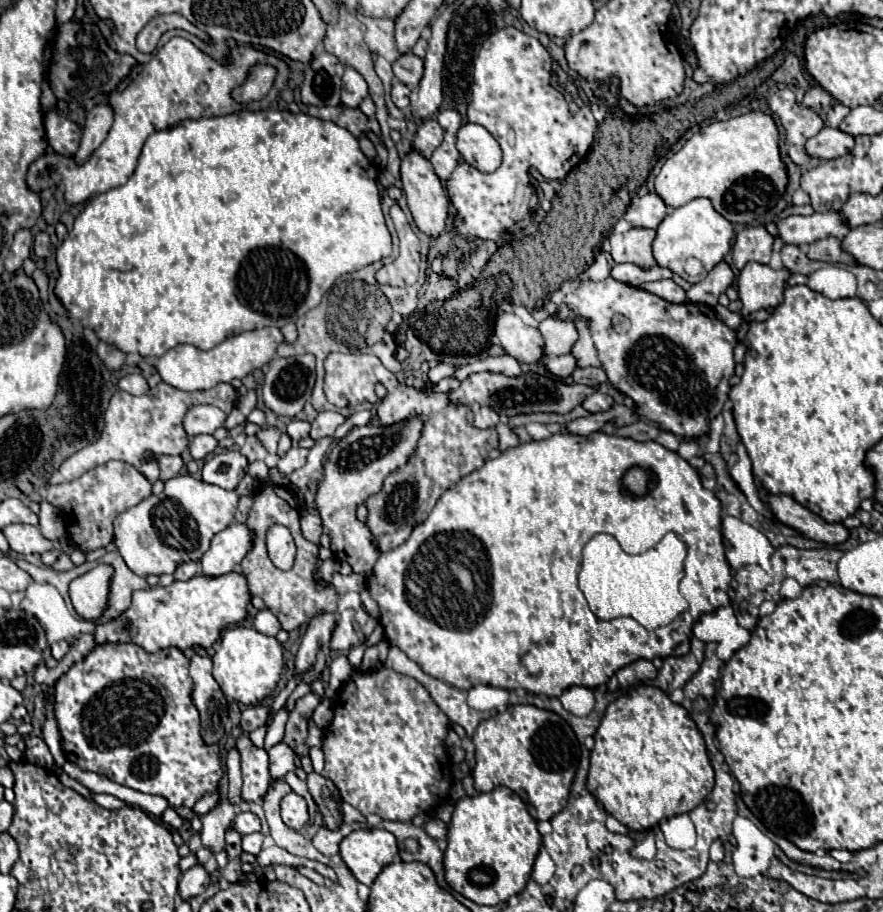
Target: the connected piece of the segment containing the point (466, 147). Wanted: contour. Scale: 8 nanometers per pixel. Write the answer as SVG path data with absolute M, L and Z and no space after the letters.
M462 125L456 145L462 159L482 173L494 173L502 165L500 145L482 125Z

